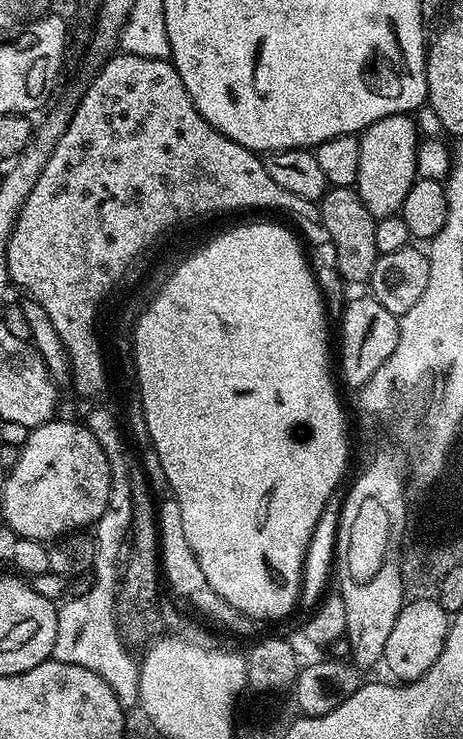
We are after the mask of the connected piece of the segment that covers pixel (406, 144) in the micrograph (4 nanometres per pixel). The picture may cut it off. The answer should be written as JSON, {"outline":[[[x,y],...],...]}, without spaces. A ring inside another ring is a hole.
{"outline":[[[411,115],[387,116],[359,133],[360,153],[358,154],[358,178],[355,189],[359,192],[366,210],[374,217],[397,215],[406,198],[410,194],[410,186],[418,178],[416,175],[416,146],[418,143],[418,124]]]}

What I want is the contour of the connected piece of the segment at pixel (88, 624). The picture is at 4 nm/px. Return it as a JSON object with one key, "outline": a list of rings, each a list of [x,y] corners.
{"outline":[[[96,408],[84,420],[85,427],[97,438],[98,444],[102,446],[107,461],[110,462],[112,484],[110,486],[110,497],[107,499],[106,510],[92,528],[92,537],[95,542],[95,558],[92,563],[92,573],[95,578],[94,586],[89,593],[80,597],[69,597],[64,604],[60,604],[57,616],[57,636],[51,652],[51,657],[67,664],[80,665],[98,674],[114,690],[120,703],[125,706],[135,705],[139,699],[139,663],[130,657],[131,652],[125,645],[119,634],[116,620],[116,593],[119,587],[120,565],[118,564],[119,547],[126,543],[131,533],[133,518],[133,494],[130,490],[129,474],[132,470],[128,465],[126,456],[126,444],[115,416],[106,408]]]}

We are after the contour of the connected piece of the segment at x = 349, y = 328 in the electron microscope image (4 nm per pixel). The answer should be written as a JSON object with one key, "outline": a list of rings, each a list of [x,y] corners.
{"outline":[[[371,294],[364,296],[356,296],[347,301],[344,305],[344,315],[339,317],[340,324],[340,364],[338,360],[338,372],[344,375],[344,380],[353,390],[359,390],[363,387],[376,370],[384,362],[390,354],[393,354],[395,346],[398,344],[398,334],[400,333],[400,321],[397,316],[390,314],[390,310],[386,310],[386,306],[382,306],[382,302],[375,300]]]}

